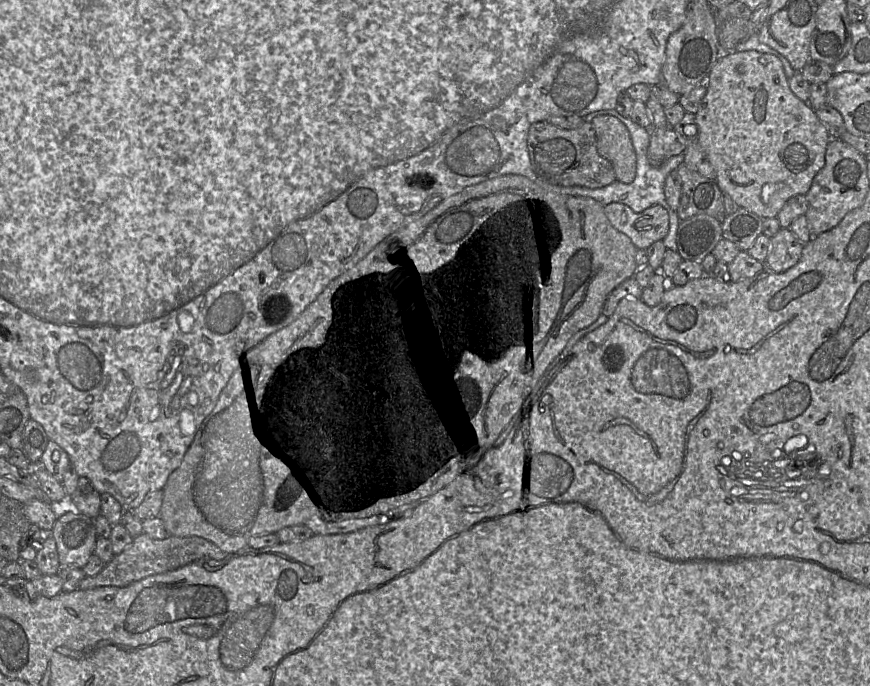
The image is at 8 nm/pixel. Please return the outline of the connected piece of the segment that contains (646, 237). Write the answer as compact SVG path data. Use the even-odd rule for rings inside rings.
M614 202L604 205L604 210L610 223L627 235L640 250L645 250L654 242L662 240L668 233L669 215L667 210L659 204L650 206L641 212L635 212L626 204Z

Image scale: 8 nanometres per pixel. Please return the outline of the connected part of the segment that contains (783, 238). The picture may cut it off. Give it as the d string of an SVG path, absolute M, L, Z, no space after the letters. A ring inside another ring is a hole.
M780 228L770 238L765 266L773 272L784 272L793 267L802 255L804 244L789 228Z

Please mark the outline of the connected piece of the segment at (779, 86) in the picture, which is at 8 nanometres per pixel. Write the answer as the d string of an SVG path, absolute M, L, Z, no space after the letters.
M756 50L725 52L718 58L708 75L707 91L695 113L695 121L698 126L697 141L715 169L716 181L723 194L729 195L739 207L761 218L776 217L789 198L795 195L805 195L808 192L815 175L825 163L826 148L831 139L825 125L816 116L815 110L791 91L788 77L785 75L779 58Z

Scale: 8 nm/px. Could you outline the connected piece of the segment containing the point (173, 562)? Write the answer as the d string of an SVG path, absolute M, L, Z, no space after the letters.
M142 532L134 537L131 544L120 554L106 563L97 575L85 576L79 583L79 589L87 590L102 586L124 587L148 576L169 572L197 560L222 560L227 555L215 544L202 537L168 535L165 539L154 539Z

